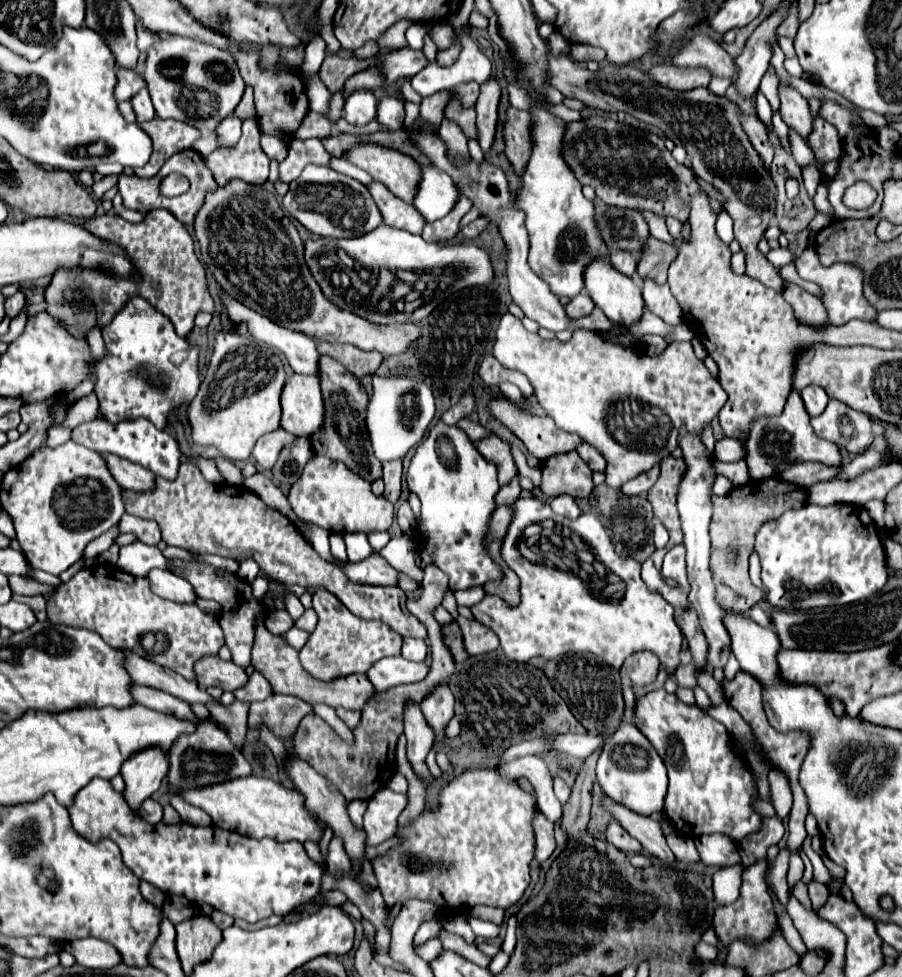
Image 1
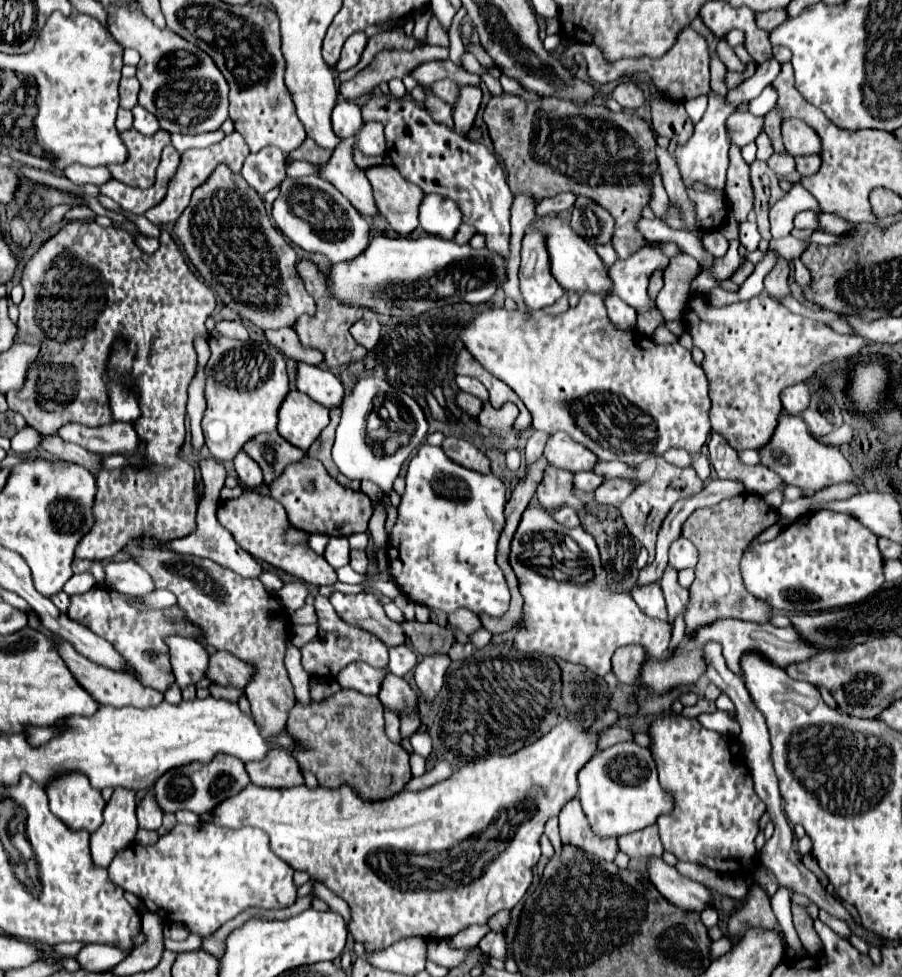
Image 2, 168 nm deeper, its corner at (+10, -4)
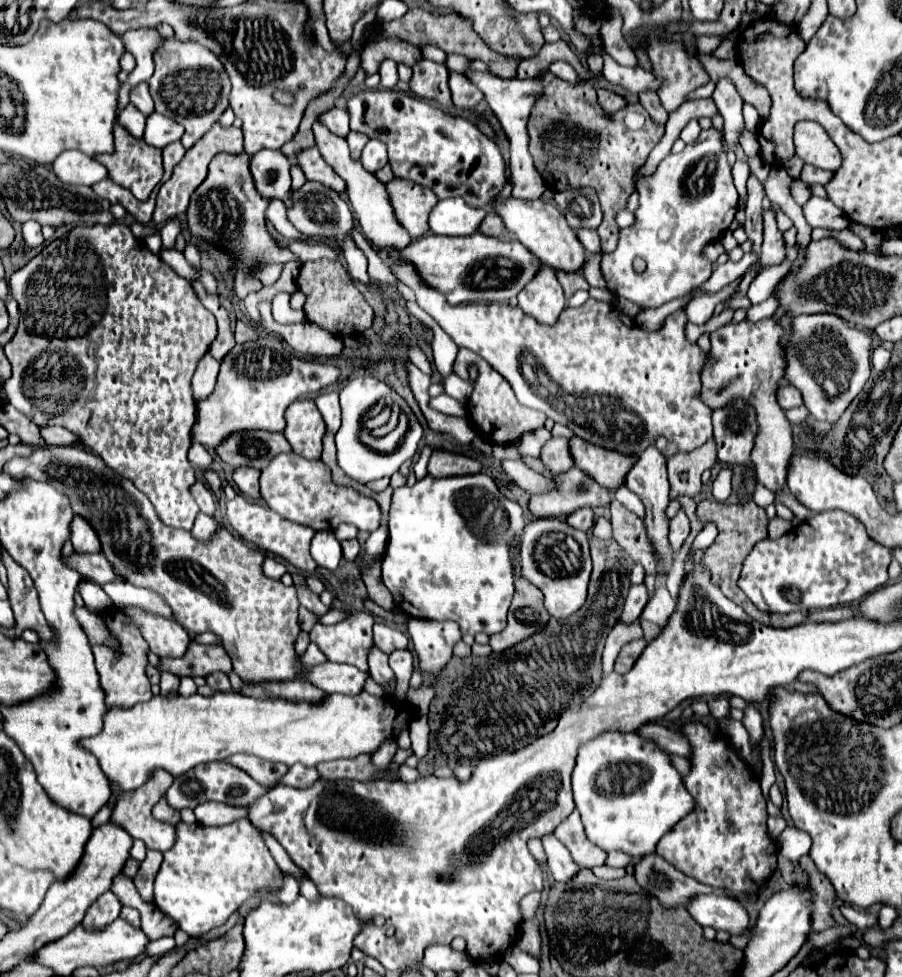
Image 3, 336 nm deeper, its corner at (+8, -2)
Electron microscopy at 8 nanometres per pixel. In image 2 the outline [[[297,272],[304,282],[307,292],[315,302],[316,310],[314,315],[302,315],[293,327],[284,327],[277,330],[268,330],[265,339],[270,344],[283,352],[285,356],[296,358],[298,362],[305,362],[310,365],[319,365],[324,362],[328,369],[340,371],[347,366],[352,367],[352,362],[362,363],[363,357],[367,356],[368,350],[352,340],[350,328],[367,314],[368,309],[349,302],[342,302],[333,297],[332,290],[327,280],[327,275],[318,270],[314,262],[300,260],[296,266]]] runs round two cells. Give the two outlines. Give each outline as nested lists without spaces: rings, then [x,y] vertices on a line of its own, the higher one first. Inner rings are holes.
[[[300,260],[296,266],[297,272],[304,282],[307,292],[315,302],[316,310],[314,315],[302,315],[294,324],[294,331],[297,332],[300,342],[308,348],[316,348],[324,356],[323,362],[328,369],[340,371],[347,366],[352,367],[352,362],[362,363],[363,357],[367,356],[368,350],[352,340],[350,328],[367,314],[368,309],[360,305],[349,302],[342,302],[333,297],[332,290],[327,280],[327,275],[318,270],[314,262],[310,260]]]
[[[293,327],[268,330],[265,339],[283,352],[285,356],[296,358],[298,362],[319,365],[324,360],[322,353],[316,348],[308,348],[301,344],[297,332]]]

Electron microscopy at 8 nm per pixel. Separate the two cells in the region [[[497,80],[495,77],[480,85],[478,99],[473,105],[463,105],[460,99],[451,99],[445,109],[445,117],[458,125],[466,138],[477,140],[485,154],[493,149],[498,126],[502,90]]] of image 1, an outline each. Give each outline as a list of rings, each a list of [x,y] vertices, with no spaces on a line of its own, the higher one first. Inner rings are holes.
[[[495,77],[480,85],[478,99],[474,103],[477,113],[478,142],[485,154],[491,153],[493,149],[496,126],[498,126],[498,105],[502,90],[497,80]]]
[[[451,99],[446,106],[445,117],[458,125],[462,133],[466,135],[466,138],[473,138],[478,141],[477,113],[474,104],[467,106],[463,105],[460,99]]]

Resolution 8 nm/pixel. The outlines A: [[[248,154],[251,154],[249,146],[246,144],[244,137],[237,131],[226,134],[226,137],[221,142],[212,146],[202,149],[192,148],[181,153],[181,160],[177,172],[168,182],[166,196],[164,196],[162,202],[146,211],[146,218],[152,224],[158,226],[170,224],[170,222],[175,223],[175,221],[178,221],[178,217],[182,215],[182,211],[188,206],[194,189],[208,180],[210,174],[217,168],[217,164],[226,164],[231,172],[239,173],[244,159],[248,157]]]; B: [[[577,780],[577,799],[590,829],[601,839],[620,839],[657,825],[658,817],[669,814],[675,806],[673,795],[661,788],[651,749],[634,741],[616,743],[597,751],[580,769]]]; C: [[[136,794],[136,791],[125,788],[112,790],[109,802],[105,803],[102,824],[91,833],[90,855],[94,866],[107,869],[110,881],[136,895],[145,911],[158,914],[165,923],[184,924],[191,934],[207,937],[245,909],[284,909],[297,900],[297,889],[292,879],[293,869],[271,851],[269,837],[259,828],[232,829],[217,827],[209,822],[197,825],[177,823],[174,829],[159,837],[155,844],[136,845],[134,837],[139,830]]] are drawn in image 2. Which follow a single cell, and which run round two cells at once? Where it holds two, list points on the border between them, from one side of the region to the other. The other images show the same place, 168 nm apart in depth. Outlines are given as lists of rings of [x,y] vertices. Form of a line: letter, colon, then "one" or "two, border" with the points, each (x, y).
A: one
B: one
C: two, border (133, 843), (120, 851), (109, 863), (107, 869)

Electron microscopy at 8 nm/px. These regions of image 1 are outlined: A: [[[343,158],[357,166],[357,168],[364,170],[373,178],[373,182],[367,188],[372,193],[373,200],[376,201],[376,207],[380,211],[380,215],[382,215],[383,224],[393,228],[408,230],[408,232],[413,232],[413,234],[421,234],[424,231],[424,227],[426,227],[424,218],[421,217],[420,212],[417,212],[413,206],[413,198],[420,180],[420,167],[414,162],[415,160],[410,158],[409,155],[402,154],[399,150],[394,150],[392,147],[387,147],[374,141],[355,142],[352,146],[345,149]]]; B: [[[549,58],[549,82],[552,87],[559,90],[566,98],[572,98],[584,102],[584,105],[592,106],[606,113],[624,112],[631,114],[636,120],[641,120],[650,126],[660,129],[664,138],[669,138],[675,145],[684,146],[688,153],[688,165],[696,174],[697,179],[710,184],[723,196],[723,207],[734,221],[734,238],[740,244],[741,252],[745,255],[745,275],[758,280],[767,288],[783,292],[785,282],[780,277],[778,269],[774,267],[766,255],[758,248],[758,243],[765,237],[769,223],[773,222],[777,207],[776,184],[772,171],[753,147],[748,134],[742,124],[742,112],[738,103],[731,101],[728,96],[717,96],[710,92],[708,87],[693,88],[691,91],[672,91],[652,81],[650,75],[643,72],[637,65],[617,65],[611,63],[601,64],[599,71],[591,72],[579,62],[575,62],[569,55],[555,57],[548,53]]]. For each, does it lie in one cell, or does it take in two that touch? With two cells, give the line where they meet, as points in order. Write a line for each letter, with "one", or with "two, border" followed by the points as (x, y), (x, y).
A: two, border (373, 181), (378, 180), (401, 199), (412, 203)
B: one

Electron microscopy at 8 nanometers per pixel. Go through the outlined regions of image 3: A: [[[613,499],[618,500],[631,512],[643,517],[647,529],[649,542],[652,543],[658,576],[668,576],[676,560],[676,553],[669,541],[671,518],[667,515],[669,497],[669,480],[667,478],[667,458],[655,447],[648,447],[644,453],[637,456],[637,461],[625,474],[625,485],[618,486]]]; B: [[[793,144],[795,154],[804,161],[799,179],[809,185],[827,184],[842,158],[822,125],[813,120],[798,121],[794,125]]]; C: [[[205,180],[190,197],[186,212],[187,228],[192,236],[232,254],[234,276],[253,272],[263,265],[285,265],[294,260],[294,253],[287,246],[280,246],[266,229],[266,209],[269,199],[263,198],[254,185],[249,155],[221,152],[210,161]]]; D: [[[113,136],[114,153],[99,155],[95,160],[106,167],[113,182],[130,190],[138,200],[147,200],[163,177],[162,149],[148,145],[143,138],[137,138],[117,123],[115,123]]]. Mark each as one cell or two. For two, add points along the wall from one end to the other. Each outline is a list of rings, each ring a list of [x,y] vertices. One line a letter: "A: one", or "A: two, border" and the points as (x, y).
A: two, border (625, 484), (644, 506), (644, 517)
B: two, border (804, 163), (828, 169), (832, 173)
C: one
D: one

